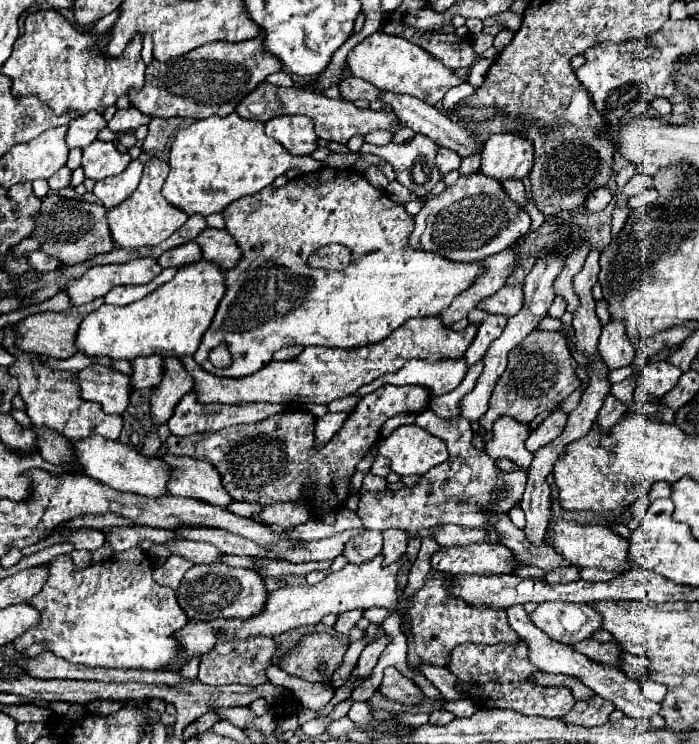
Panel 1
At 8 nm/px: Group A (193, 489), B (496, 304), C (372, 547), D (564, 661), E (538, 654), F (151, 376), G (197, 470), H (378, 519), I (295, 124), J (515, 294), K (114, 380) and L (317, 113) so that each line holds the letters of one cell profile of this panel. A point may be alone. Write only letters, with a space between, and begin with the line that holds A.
A G
B J
C
D E
F
H
I
K
L

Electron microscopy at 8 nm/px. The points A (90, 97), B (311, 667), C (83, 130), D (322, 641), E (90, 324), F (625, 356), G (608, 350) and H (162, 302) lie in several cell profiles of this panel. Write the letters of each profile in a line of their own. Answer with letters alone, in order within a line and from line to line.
A
B D
C
E H
F G

